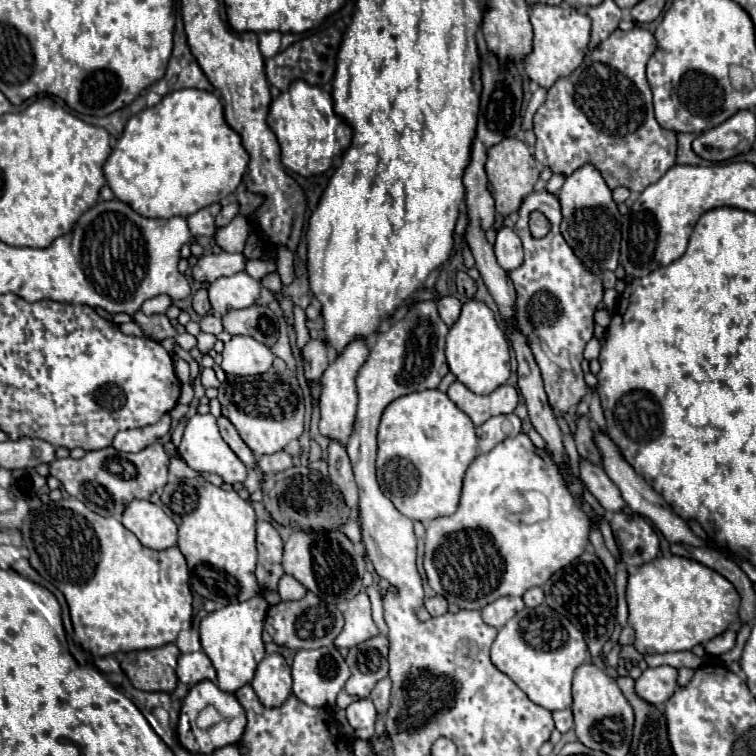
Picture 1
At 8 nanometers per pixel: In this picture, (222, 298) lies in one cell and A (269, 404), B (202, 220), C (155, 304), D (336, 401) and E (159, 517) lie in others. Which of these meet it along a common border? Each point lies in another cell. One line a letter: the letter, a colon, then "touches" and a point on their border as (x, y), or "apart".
A: apart
B: apart
C: apart
D: apart
E: apart

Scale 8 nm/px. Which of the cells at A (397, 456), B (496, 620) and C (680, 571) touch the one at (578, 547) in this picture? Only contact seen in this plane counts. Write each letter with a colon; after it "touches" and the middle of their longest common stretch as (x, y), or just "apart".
A: touches (460, 495)
B: touches (499, 597)
C: apart

